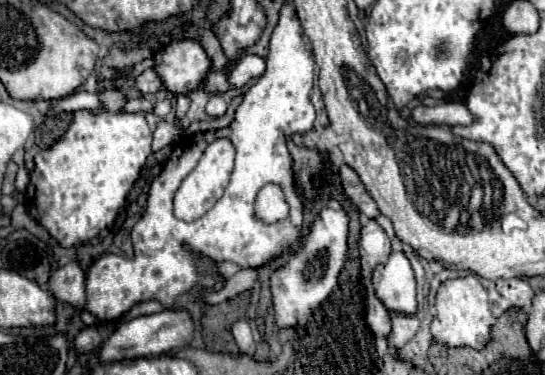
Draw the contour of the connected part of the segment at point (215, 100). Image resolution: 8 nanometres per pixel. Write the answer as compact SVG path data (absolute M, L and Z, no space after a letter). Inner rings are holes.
M214 94L214 96L210 98L208 106L206 106L206 112L208 112L208 114L216 114L216 116L220 118L220 116L224 116L226 108L228 108L228 104L224 102L224 98L222 98L220 94Z

